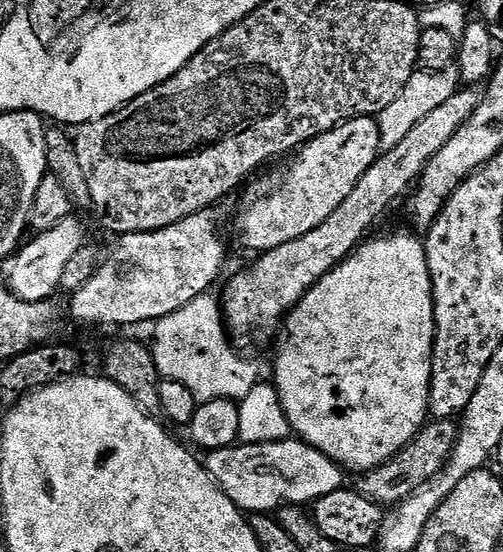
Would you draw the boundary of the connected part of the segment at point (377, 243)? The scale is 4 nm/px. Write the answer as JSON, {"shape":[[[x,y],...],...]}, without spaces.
{"shape":[[[413,233],[410,234],[386,234],[383,238],[371,237],[369,240],[363,241],[357,250],[353,250],[350,257],[343,260],[343,262],[335,266],[334,269],[329,270],[322,279],[315,282],[314,286],[295,303],[290,309],[289,314],[285,315],[284,321],[280,326],[280,333],[277,335],[277,338],[279,337],[278,351],[274,354],[274,378],[272,377],[272,385],[280,396],[280,404],[284,408],[284,416],[288,416],[288,424],[290,425],[291,431],[293,431],[301,441],[307,442],[308,445],[312,448],[316,448],[320,452],[324,452],[324,456],[328,456],[332,461],[337,462],[339,466],[345,468],[347,471],[358,470],[357,472],[365,472],[388,461],[389,458],[400,453],[409,442],[414,441],[414,437],[422,431],[422,427],[425,426],[428,421],[428,409],[430,407],[428,404],[428,392],[430,391],[430,361],[432,360],[432,352],[434,351],[434,293],[432,292],[432,284],[430,283],[430,273],[428,272],[428,262],[426,260],[426,247],[423,239],[415,236]]]}

